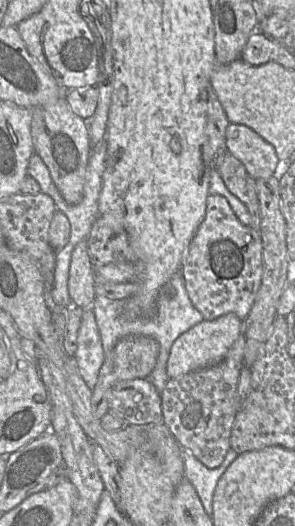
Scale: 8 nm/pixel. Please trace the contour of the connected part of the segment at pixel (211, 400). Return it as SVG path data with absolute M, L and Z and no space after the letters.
M243 322L243 333L234 342L221 362L177 378L170 378L161 394L164 423L184 450L190 451L209 469L220 466L228 450L231 448L231 430L235 417L239 411L237 384L241 369L244 366L245 345L246 340Z

